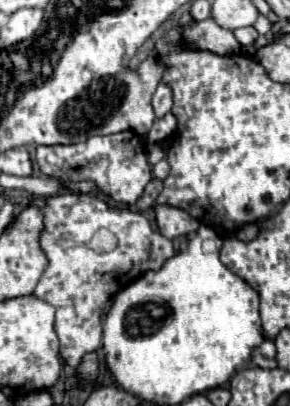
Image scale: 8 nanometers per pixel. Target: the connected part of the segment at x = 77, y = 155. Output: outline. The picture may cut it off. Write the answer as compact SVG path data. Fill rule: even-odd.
M132 130L108 136L92 136L80 144L38 146L36 160L46 176L58 178L62 182L94 180L108 198L126 206L134 206L138 196L142 196L146 184L152 180L152 166L148 164L146 142Z

